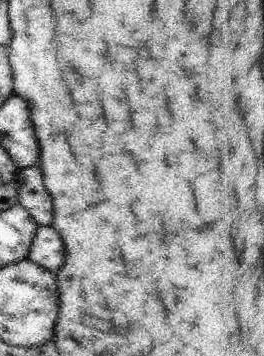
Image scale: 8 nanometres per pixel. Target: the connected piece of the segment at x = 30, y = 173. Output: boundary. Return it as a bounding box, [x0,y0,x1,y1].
[16,166,52,226]

